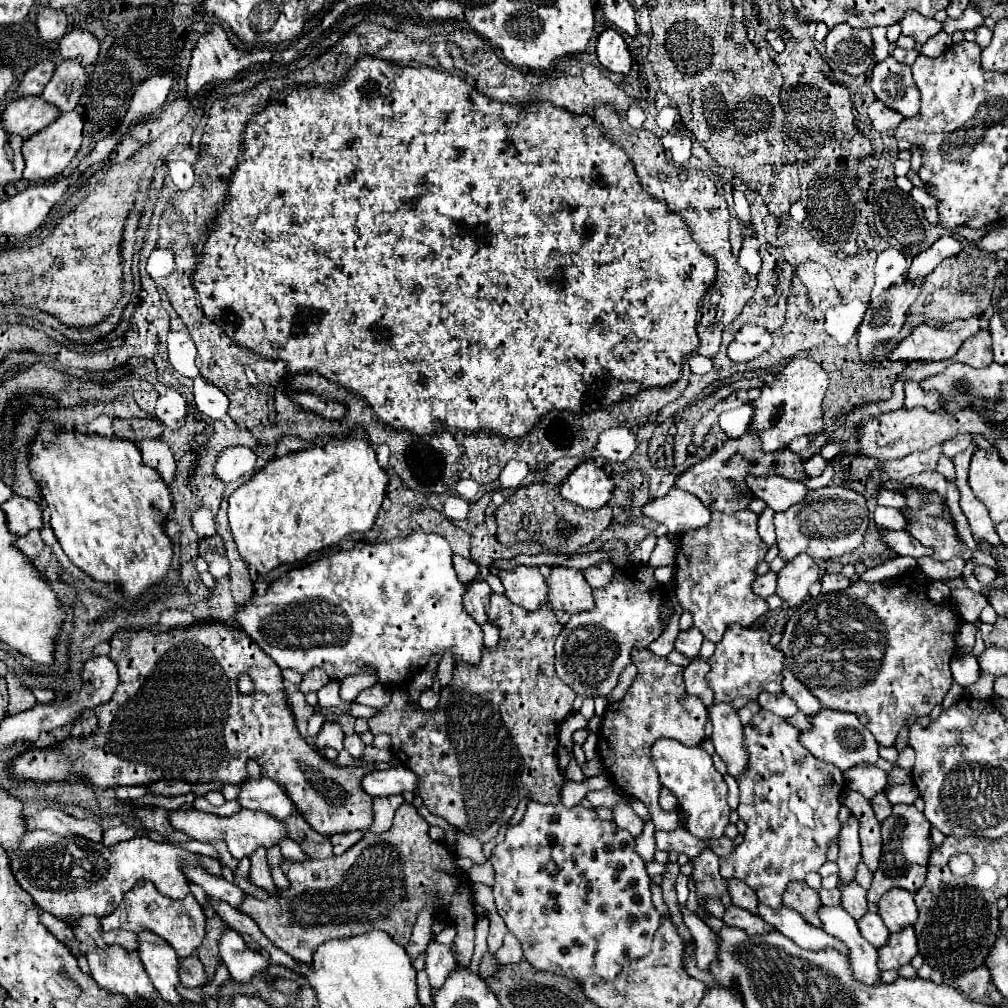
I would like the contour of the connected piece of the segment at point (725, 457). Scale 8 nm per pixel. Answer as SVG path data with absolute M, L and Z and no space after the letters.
M747 431L737 439L727 439L709 457L689 467L683 475L679 475L679 479L675 481L675 487L697 495L699 501L711 511L735 513L735 511L747 509L747 505L753 501L753 491L749 491L749 485L745 483L747 475L783 475L787 479L805 481L809 479L809 475L805 475L803 463L805 461L791 449L771 451L771 453L761 451L761 439L757 439L753 431Z

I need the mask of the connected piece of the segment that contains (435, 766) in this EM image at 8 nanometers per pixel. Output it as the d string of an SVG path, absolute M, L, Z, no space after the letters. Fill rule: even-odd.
M493 593L491 595L491 607L487 609L487 615L489 615L489 621L497 623L499 629L501 629L501 637L499 637L499 645L495 651L489 651L489 649L483 649L483 657L481 657L481 663L479 667L471 667L471 665L465 665L463 661L455 661L455 677L451 681L451 685L447 689L441 691L441 701L439 701L439 709L433 713L433 711L421 711L415 703L409 701L407 693L405 691L393 691L393 697L391 697L391 703L387 707L383 707L379 711L377 717L369 719L369 731L373 735L377 733L389 733L391 735L391 753L405 765L409 767L417 777L419 777L419 797L423 799L425 807L433 813L433 815L439 815L443 819L447 819L451 825L455 825L459 831L467 833L467 835L473 835L477 837L481 843L487 843L491 841L499 827L505 825L513 813L515 813L515 807L521 799L529 799L529 801L539 801L539 803L561 803L561 789L563 789L563 783L565 783L565 777L561 775L561 769L557 765L557 759L555 759L555 749L559 745L559 723L569 715L571 711L571 705L575 701L575 693L555 675L555 667L553 667L553 659L555 659L555 651L553 651L553 645L555 645L555 639L561 631L561 625L557 623L555 619L555 613L551 611L551 607L541 607L537 611L527 611L523 607L517 607L513 601L509 601L505 595L497 595Z

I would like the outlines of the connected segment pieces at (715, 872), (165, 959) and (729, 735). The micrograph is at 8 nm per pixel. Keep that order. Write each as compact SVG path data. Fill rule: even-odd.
M705 847L705 851L701 851L701 855L697 855L697 859L691 859L691 865L693 865L691 879L695 883L697 899L699 899L699 905L705 913L705 917L711 917L709 909L705 907L705 897L721 899L723 895L729 893L727 879L723 879L719 875L719 861L721 859L707 847Z
M141 931L139 933L139 957L151 983L155 985L163 1001L171 1005L179 1005L183 1001L183 997L177 991L179 957L173 951L173 947L165 939L153 935L151 931Z
M717 703L709 709L713 721L711 741L715 745L717 755L727 763L729 775L737 779L741 771L747 767L747 751L743 745L743 725L737 713L729 703Z

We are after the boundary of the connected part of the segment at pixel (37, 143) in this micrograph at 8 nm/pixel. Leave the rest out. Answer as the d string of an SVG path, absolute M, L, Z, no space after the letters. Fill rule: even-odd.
M71 111L71 113L59 115L49 127L25 139L21 147L23 159L25 159L23 179L29 183L43 183L43 181L59 177L81 147L81 131L83 131L83 121L75 111Z

